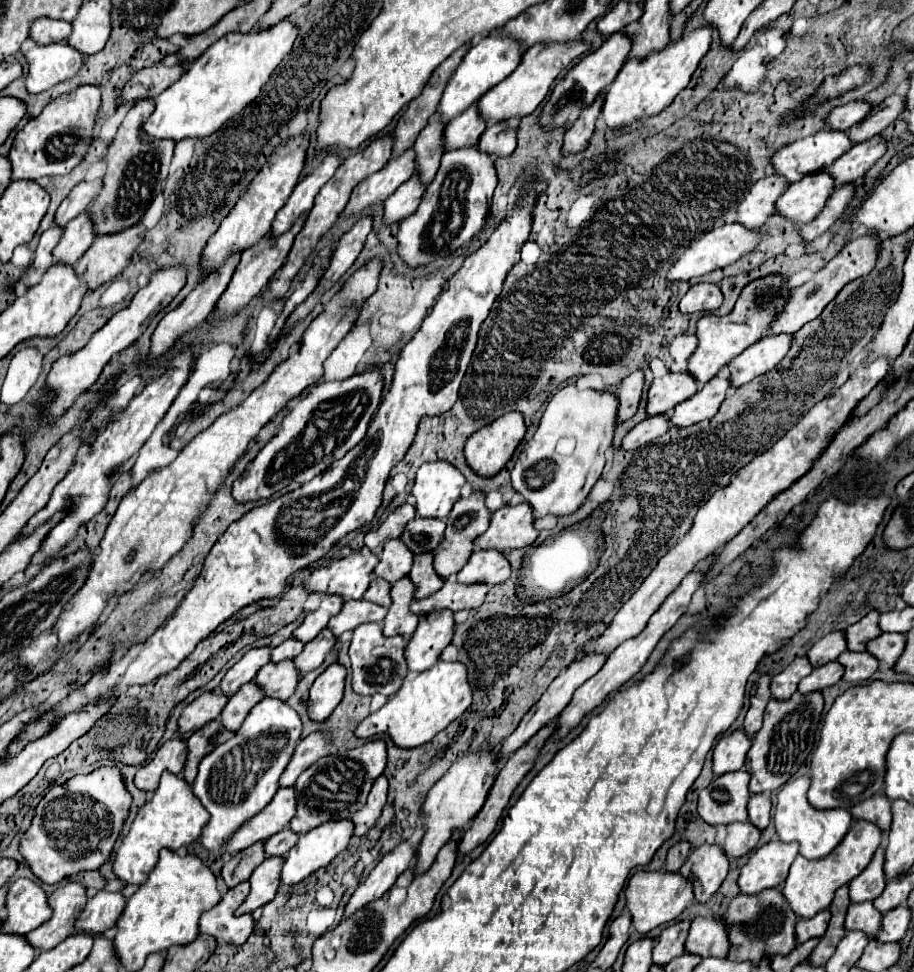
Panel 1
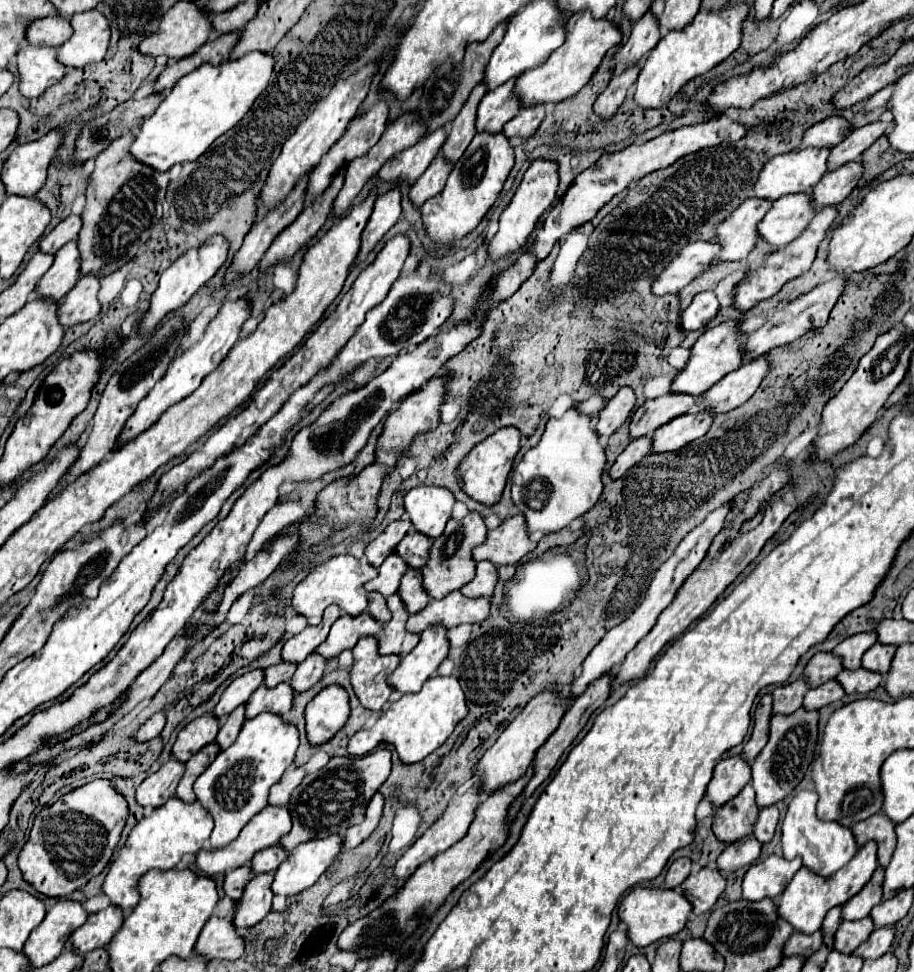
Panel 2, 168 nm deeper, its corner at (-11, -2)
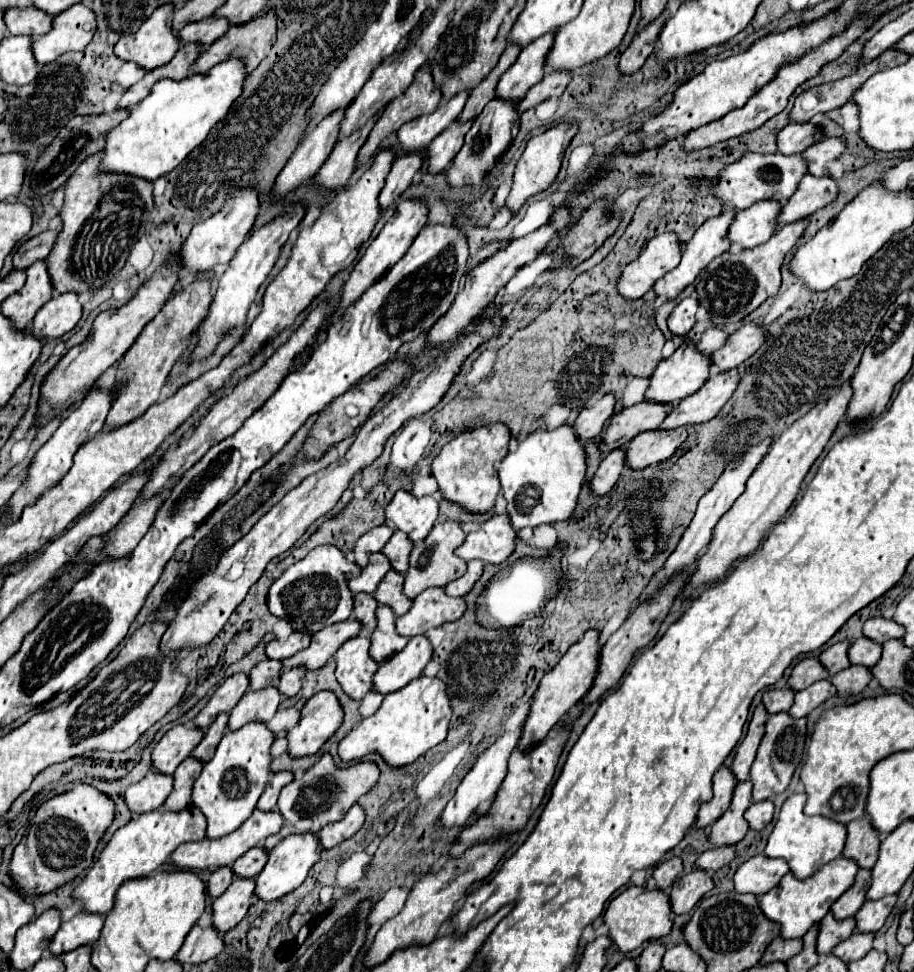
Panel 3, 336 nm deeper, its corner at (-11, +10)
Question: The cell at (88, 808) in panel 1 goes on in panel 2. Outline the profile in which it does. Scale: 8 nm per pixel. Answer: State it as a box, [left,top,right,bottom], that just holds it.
[19,780,129,898]

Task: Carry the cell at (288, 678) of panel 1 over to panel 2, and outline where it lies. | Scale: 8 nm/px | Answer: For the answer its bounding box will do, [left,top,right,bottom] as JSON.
[245,682,293,720]

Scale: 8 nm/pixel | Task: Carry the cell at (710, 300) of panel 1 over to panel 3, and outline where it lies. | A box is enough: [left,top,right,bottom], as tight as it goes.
[667,296,699,336]

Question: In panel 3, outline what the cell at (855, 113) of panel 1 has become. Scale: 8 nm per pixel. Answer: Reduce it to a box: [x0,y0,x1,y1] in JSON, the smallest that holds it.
[777,122,821,154]

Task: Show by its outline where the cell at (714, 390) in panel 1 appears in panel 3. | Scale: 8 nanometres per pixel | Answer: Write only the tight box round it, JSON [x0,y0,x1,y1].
[627,428,689,468]

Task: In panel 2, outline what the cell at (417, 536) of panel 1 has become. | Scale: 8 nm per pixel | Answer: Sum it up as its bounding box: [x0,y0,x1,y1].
[395,530,431,568]

